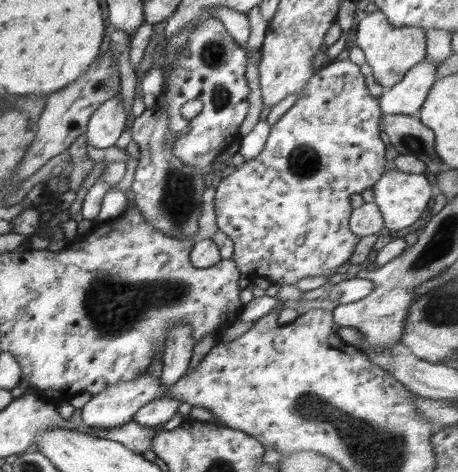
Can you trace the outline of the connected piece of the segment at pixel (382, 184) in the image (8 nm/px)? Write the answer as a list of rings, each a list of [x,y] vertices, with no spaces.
[[[395,168],[386,170],[371,189],[374,191],[373,203],[379,207],[384,225],[392,233],[418,221],[420,215],[427,211],[430,199],[436,194],[433,181],[427,174],[404,173]]]

